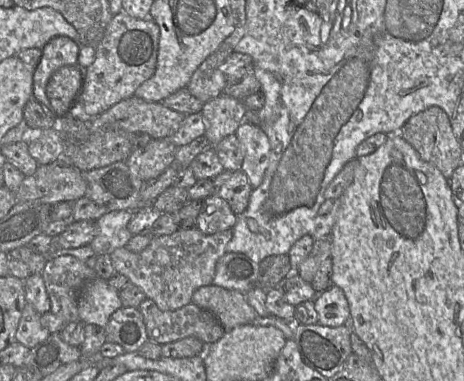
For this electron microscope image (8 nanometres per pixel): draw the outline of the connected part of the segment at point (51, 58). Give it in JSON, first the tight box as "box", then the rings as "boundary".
{"box":[33,36,80,123],"boundary":[[[57,36],[49,40],[42,48],[42,57],[34,68],[33,98],[40,102],[53,115],[58,123],[59,115],[54,109],[46,93],[51,75],[60,67],[72,65],[79,67],[78,55],[80,44],[66,36]]]}

